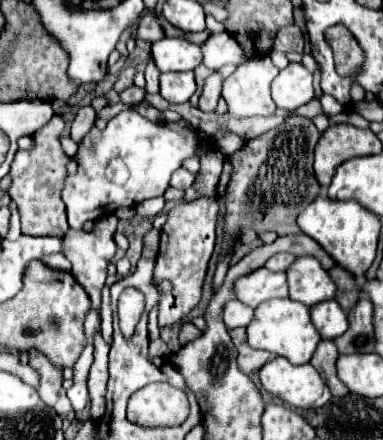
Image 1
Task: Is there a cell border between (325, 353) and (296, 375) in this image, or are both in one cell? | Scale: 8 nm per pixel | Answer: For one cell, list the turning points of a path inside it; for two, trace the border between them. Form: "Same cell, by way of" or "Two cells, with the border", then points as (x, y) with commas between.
Two cells, with the border (309, 363), (312, 366), (314, 366), (314, 368), (322, 375), (322, 378), (326, 381), (326, 384), (330, 389), (331, 397)

